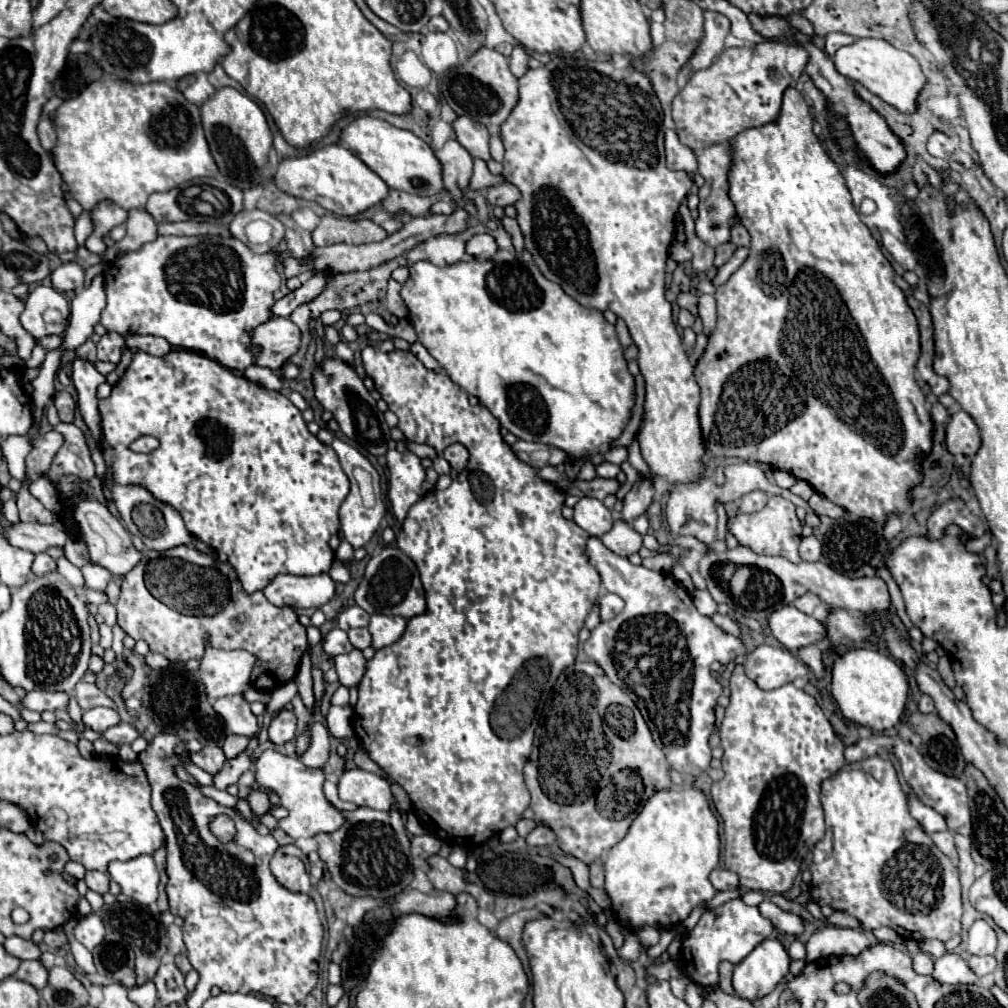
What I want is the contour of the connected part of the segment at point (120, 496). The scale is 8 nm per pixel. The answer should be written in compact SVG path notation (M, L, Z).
M112 483L111 495L113 495L113 499L115 499L115 505L117 505L119 513L121 513L121 519L123 519L123 523L125 523L125 527L127 527L131 533L135 533L135 535L141 535L141 533L139 533L137 525L135 525L133 519L131 519L131 511L133 511L139 503L149 503L149 505L155 505L155 507L161 505L159 501L155 501L155 497L151 497L151 493L147 493L147 489L143 489L143 487L139 487L139 485L127 485L127 487L123 487L123 485Z

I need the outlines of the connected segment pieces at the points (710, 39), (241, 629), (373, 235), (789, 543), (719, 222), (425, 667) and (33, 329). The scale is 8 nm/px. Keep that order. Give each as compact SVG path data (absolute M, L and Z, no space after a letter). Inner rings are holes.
M705 11L704 19L703 45L699 45L697 53L689 61L691 73L705 69L713 63L713 59L725 49L725 39L730 33L730 21L721 13Z
M179 545L167 553L145 551L143 559L123 577L121 597L117 601L117 625L133 639L147 641L153 653L163 655L169 661L189 661L201 659L201 649L205 649L205 635L209 635L209 645L215 649L247 649L255 653L257 663L251 673L251 681L257 689L275 691L289 683L299 667L299 659L307 649L305 627L299 623L297 613L291 607L271 605L261 591L247 595L229 563L217 561L211 555L199 553L193 547Z
M335 215L321 217L321 223L313 231L313 243L317 247L333 243L347 243L347 245L373 243L373 241L383 241L385 237L387 233L369 219L349 219Z
M771 497L769 503L757 513L739 513L729 521L729 531L737 537L739 545L749 547L757 555L779 555L793 563L799 563L799 541L801 541L801 525L795 515L795 505L783 497Z
M711 145L701 151L701 155L697 157L697 163L699 163L697 171L705 179L705 185L699 187L699 217L695 221L695 233L707 245L719 247L721 243L727 243L731 239L729 223L735 217L733 203L727 197L727 191L729 191L727 173L731 167L731 147L729 145Z
M369 345L363 349L363 365L365 365L365 373L373 379L381 399L399 417L399 429L409 441L431 445L437 451L443 451L451 443L461 443L469 449L469 455L471 455L467 469L459 473L459 477L451 483L451 487L447 487L445 491L435 489L429 495L421 497L409 509L403 521L401 533L397 535L397 545L417 565L417 571L421 575L421 583L425 589L427 609L425 613L415 615L407 621L407 629L399 641L375 651L373 659L367 661L367 671L359 683L359 701L355 707L355 719L361 723L363 749L393 781L397 781L409 793L417 815L425 821L425 827L445 843L461 845L471 851L483 841L487 841L489 837L497 835L501 829L515 825L521 819L523 811L529 807L529 791L523 781L523 767L527 763L527 757L531 755L533 735L539 725L539 715L553 687L553 679L557 679L561 671L573 665L575 661L577 635L589 611L599 601L601 581L599 581L599 573L595 573L595 569L591 567L591 563L583 553L589 533L579 529L579 525L575 525L573 521L561 515L561 509L565 505L565 495L557 491L549 481L539 479L535 467L523 465L523 461L519 461L515 453L511 453L511 447L503 441L499 433L499 421L495 421L495 417L487 409L483 409L483 405L471 405L467 401L467 393L459 385L455 385L445 373L433 373L431 369L427 369L411 351L395 349L393 353L383 353L379 347Z
M39 285L31 289L25 299L25 311L21 313L21 325L35 339L41 339L45 335L63 335L67 327L67 317L69 317L67 299L61 293L57 293L53 287ZM49 309L57 311L57 319L51 323L45 321L45 311Z

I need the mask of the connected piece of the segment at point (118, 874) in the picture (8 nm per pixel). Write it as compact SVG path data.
M139 855L129 861L111 861L109 875L121 887L123 895L139 901L141 905L157 901L159 873L151 855Z

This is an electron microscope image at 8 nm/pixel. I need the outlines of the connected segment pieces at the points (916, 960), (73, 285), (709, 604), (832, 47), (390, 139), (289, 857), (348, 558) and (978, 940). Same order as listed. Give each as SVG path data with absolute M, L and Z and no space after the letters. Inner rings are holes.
M911 951L911 959L913 959L913 969L919 975L931 975L931 969L933 969L931 955L927 955L923 951Z
M69 261L59 265L51 273L51 281L57 291L77 291L77 289L83 289L85 271L75 261Z
M707 589L695 590L693 595L693 602L697 607L699 613L707 617L711 617L717 612L718 605L711 597Z
M829 33L829 35L825 37L825 53L827 53L829 57L833 57L839 47L851 45L851 43L855 43L855 41L857 41L857 37L851 37L851 35L847 35L847 33Z
M359 117L347 129L343 129L341 139L351 147L351 151L369 167L373 169L391 189L405 191L419 197L431 197L443 191L441 179L441 163L435 157L435 151L411 131L397 129L387 121L375 117Z
M295 845L279 847L271 859L271 873L279 885L293 893L309 893L311 883L305 869L305 855Z
M341 536L341 543L339 547L335 550L335 556L338 559L342 559L348 565L351 565L354 559L354 549L353 547Z
M975 921L969 929L969 941L967 951L971 955L993 955L997 947L995 931L985 921Z

